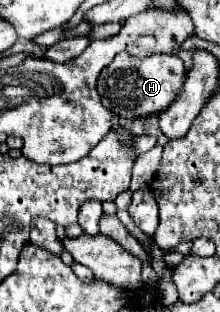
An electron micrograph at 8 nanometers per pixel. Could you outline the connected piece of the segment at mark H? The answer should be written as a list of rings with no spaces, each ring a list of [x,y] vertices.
[[[129,54],[115,56],[109,66],[103,68],[97,80],[97,90],[101,102],[115,116],[135,120],[159,114],[171,106],[171,102],[181,94],[187,78],[185,64],[175,54],[151,54],[145,58],[129,58]]]

